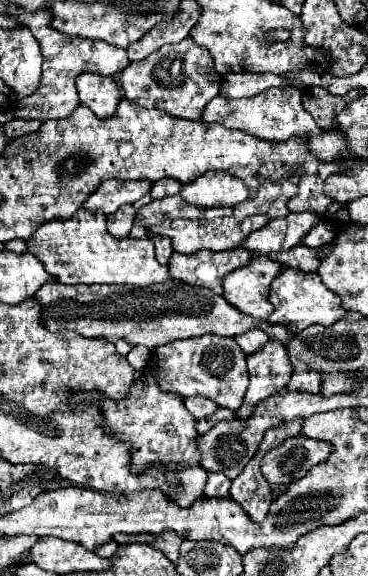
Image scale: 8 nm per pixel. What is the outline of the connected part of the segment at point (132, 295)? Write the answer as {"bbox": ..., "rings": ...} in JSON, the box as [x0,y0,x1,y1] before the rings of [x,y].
{"bbox":[36,281,288,351],"rings":[[[174,281],[170,287],[114,287],[114,285],[60,285],[46,283],[36,291],[36,301],[42,305],[42,325],[50,331],[72,329],[78,335],[90,339],[106,339],[116,343],[124,339],[130,345],[144,345],[150,351],[166,345],[174,339],[188,339],[206,333],[236,337],[252,327],[260,327],[270,339],[282,343],[288,341],[288,329],[282,325],[268,325],[256,321],[236,307],[226,303],[224,297],[212,293],[206,287],[192,287],[182,281]]]}

